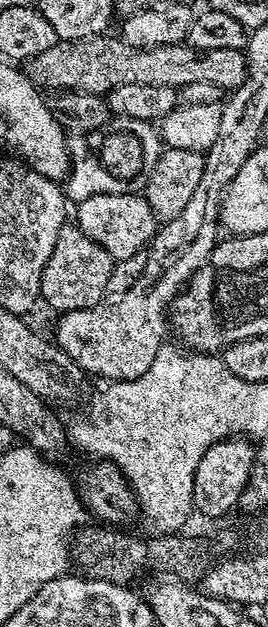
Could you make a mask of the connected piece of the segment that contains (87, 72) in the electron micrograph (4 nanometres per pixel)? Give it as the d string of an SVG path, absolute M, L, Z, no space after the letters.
M98 36L96 38L80 38L74 42L59 40L47 52L39 52L39 56L28 59L23 69L34 86L45 92L74 90L88 94L108 95L110 90L123 84L151 84L152 86L172 86L180 88L191 84L215 84L223 92L238 90L249 77L249 64L240 50L231 48L211 48L196 50L188 44L162 44L160 46L132 46L120 37Z

